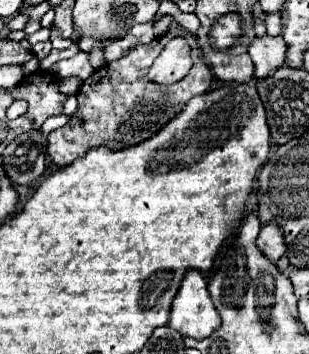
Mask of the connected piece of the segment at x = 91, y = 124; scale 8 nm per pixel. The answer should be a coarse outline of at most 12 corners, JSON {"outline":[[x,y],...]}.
{"outline":[[176,28],[82,82],[78,110],[48,134],[54,164],[150,138],[210,90],[198,60],[156,92],[146,74]]}

